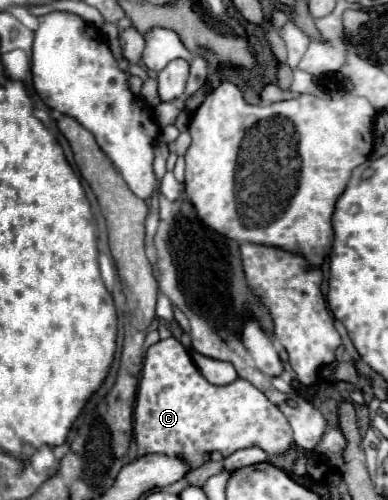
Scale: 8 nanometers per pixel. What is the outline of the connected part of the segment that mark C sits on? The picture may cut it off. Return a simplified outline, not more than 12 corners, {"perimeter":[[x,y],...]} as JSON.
{"perimeter":[[173,336],[147,350],[133,416],[139,456],[191,470],[293,444],[243,378],[209,384]]}

